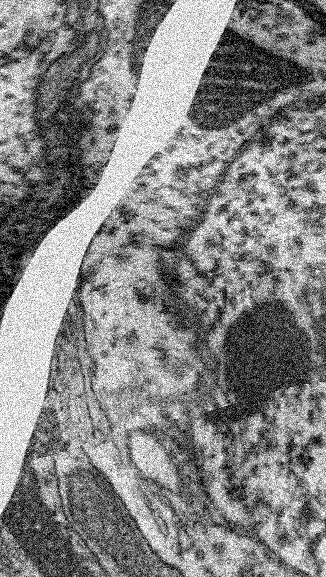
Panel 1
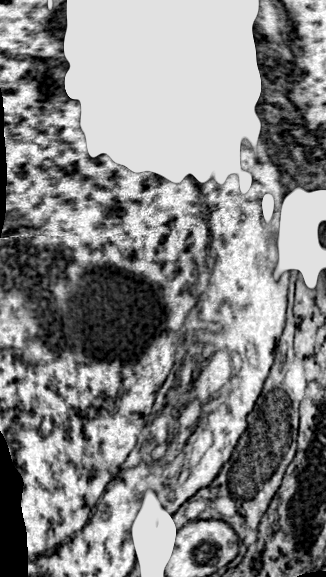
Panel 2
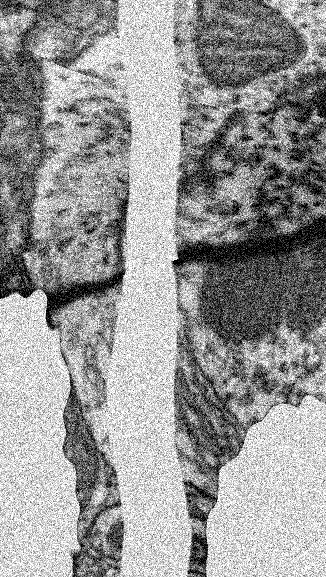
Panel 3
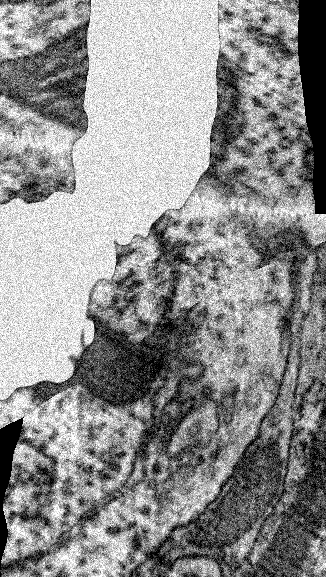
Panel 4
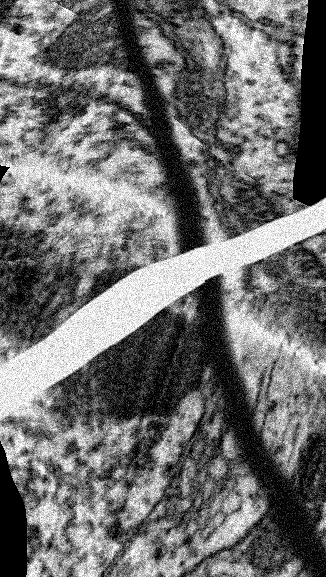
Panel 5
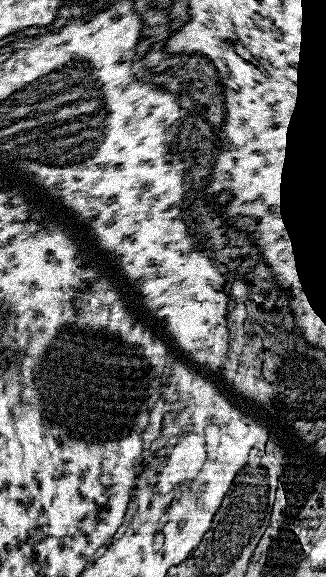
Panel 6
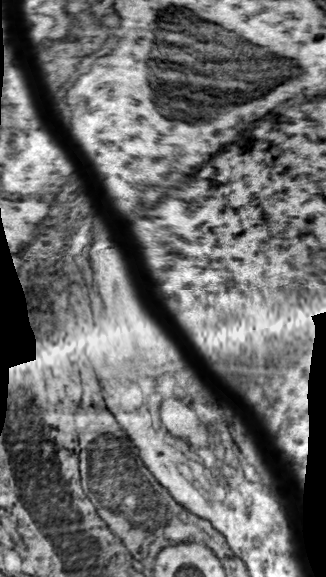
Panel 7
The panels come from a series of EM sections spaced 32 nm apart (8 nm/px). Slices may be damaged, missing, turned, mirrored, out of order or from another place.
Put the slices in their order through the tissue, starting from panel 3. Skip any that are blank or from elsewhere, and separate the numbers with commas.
3, 2, 5, 7, 1, 6, 4

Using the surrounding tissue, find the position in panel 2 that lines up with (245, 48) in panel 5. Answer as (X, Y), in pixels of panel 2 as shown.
(309, 7)

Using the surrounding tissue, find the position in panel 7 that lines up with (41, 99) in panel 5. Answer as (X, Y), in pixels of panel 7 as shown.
(285, 117)

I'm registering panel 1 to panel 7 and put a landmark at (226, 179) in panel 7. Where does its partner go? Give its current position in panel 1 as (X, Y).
(250, 170)

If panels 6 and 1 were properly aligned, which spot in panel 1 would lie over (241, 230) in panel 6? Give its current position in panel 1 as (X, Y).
(18, 206)

